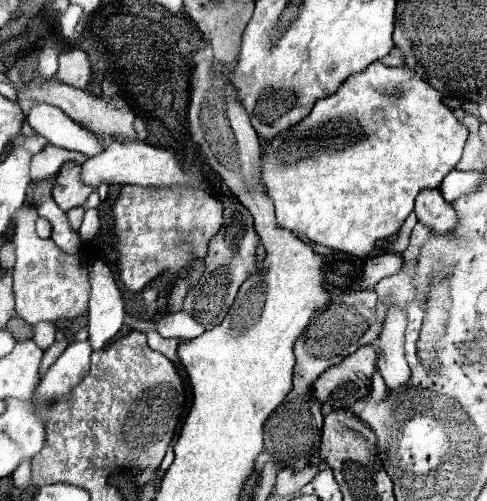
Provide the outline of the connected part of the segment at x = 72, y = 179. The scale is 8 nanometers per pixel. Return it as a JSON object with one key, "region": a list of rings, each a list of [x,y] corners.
{"region":[[[65,163],[57,175],[57,181],[53,185],[53,199],[63,209],[69,211],[73,207],[79,207],[89,197],[89,187],[85,187],[79,179],[79,165],[77,163]]]}

